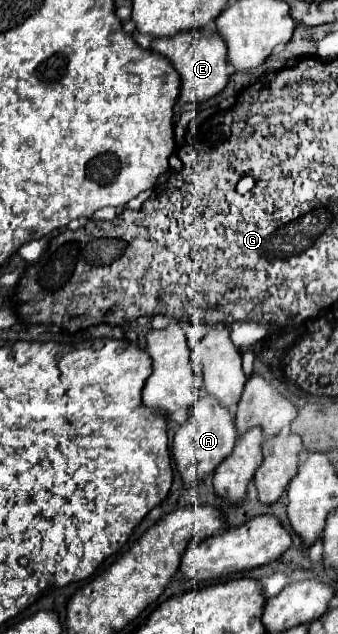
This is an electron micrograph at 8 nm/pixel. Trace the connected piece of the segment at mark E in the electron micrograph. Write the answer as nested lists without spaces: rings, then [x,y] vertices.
[[[191,29],[175,33],[173,37],[157,37],[151,43],[151,49],[165,55],[175,69],[181,73],[181,99],[183,101],[205,101],[221,93],[229,81],[227,73],[227,45],[217,29]]]

